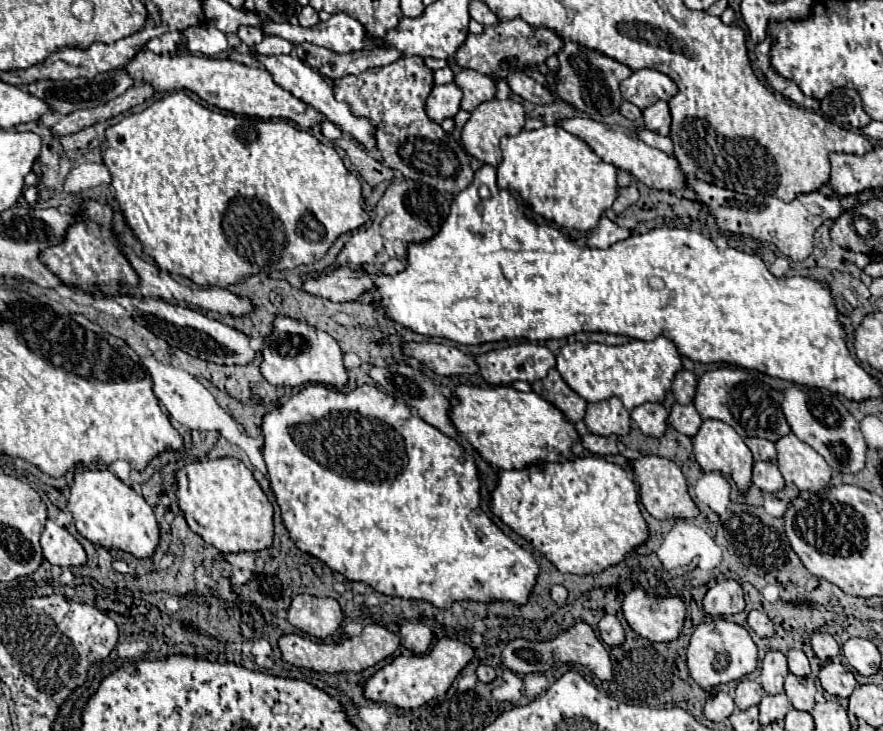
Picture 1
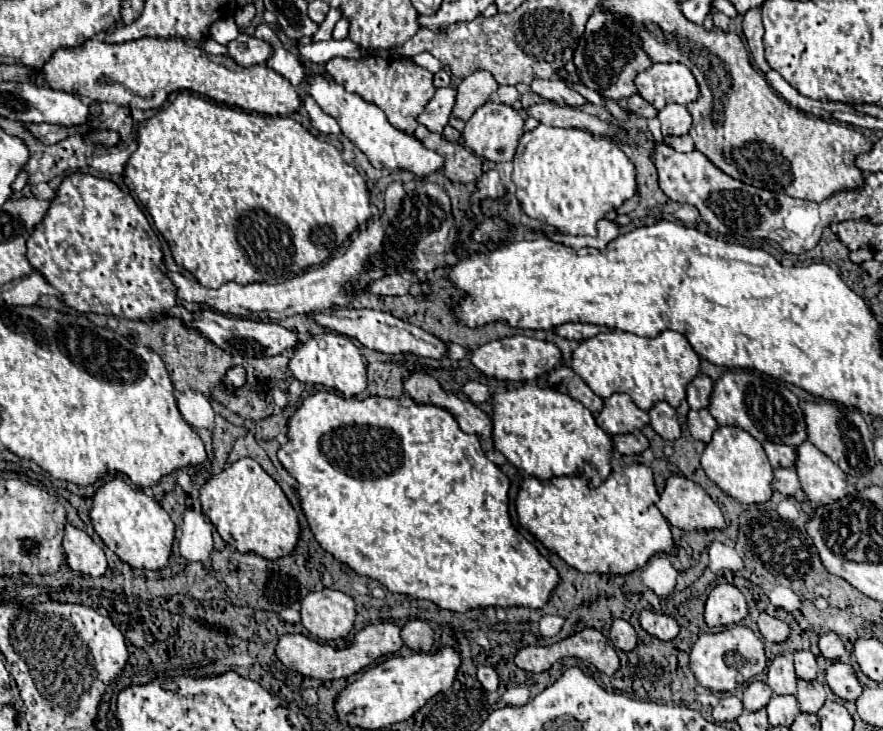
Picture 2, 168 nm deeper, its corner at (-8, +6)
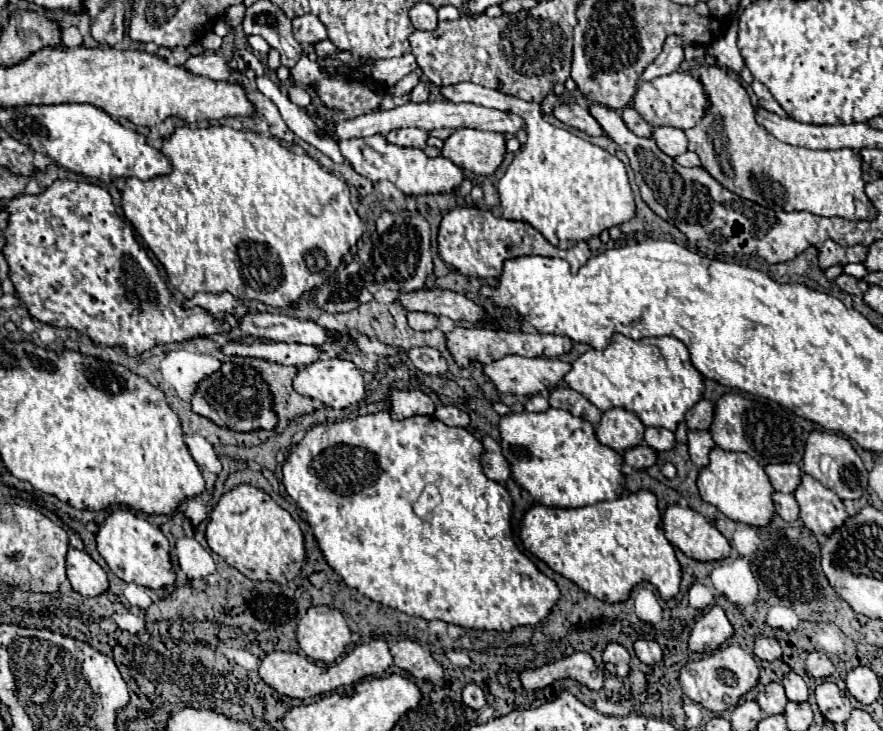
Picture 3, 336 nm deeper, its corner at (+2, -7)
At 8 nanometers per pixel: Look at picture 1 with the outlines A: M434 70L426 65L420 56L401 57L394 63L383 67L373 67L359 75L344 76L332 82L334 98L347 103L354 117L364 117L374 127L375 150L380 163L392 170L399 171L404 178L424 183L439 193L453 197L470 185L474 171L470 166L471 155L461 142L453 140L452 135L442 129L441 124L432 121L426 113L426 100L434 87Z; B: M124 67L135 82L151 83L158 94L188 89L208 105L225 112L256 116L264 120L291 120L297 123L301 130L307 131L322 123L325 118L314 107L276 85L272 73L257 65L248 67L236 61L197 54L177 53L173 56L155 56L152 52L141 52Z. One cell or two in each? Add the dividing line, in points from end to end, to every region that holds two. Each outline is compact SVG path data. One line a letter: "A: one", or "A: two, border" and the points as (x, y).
A: one
B: one

